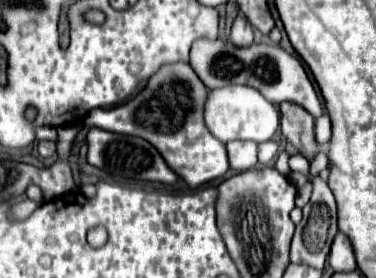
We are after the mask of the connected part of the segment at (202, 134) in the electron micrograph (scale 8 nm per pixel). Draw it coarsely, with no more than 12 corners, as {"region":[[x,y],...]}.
{"region":[[189,63],[87,127],[137,135],[189,187],[227,173],[203,123],[207,87]]}

